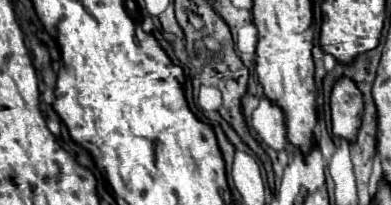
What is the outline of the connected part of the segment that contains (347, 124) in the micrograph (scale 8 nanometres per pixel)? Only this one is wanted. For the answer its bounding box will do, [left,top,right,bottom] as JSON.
[330,78,364,144]

